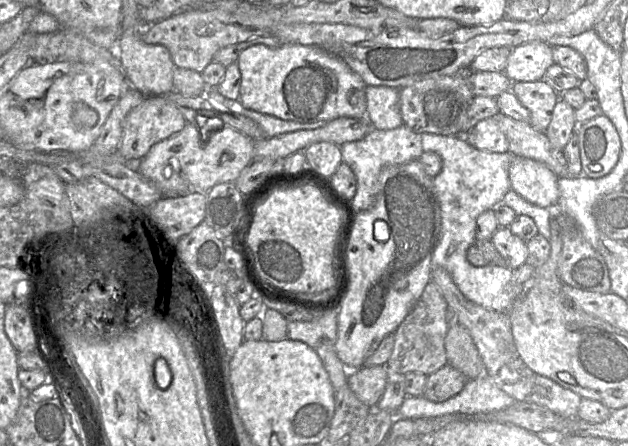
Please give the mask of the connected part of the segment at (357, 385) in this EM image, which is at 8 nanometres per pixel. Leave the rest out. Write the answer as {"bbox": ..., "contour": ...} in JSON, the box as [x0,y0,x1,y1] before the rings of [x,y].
{"bbox":[346,366,387,409],"contour":[[[362,366],[351,370],[346,383],[363,404],[375,409],[382,397],[387,382],[387,366]]]}

